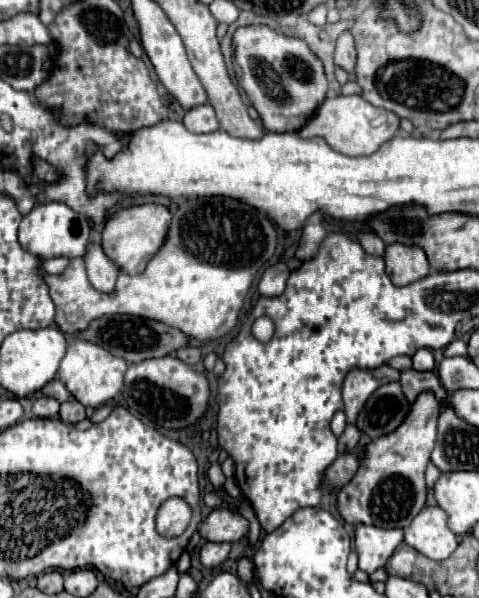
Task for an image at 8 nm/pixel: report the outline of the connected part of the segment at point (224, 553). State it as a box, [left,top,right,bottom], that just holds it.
[200,543,230,567]

